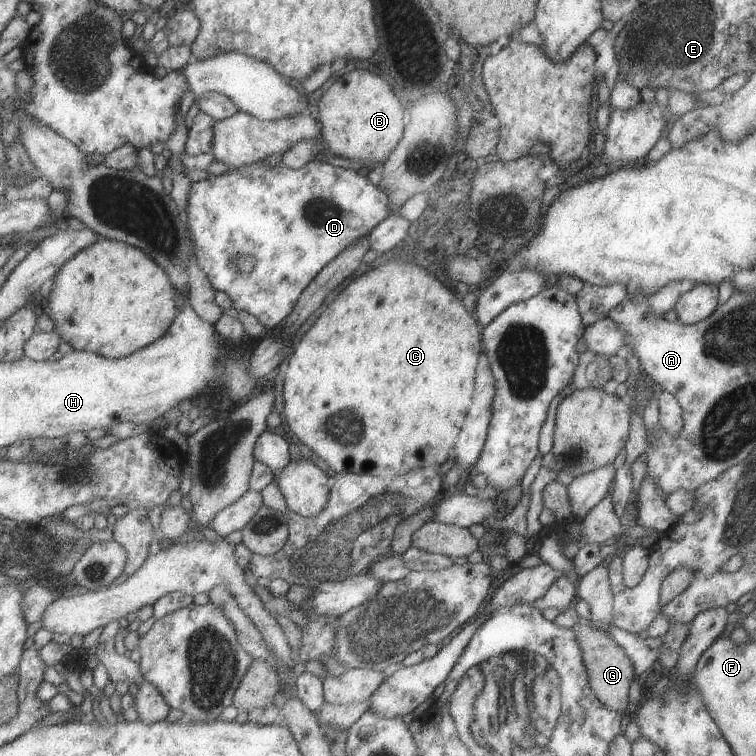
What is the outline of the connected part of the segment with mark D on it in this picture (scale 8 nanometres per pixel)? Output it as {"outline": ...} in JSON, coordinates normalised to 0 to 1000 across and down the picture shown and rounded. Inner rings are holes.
{"outline":[[[422,210],[413,212],[409,217],[393,225],[380,222],[373,216],[361,221],[347,217],[336,221],[319,220],[319,222],[304,222],[292,231],[282,231],[274,235],[274,238],[263,238],[263,241],[255,242],[251,250],[250,267],[247,267],[247,288],[263,352],[274,361],[276,370],[287,385],[300,386],[306,392],[306,397],[308,397],[313,410],[324,410],[324,413],[337,418],[356,439],[366,437],[378,426],[378,421],[390,410],[390,405],[393,405],[396,396],[401,392],[403,381],[419,368],[419,364],[435,347],[443,344],[459,325],[464,325],[467,320],[472,320],[480,312],[493,307],[509,291],[509,287],[521,282],[517,275],[515,255],[509,254],[508,249],[501,249],[501,246],[493,243],[493,239],[488,238],[487,233],[478,233],[472,225],[440,220],[440,217],[433,217]],[[321,339],[331,339],[336,345],[336,353],[329,362],[316,357],[316,344]]]}

